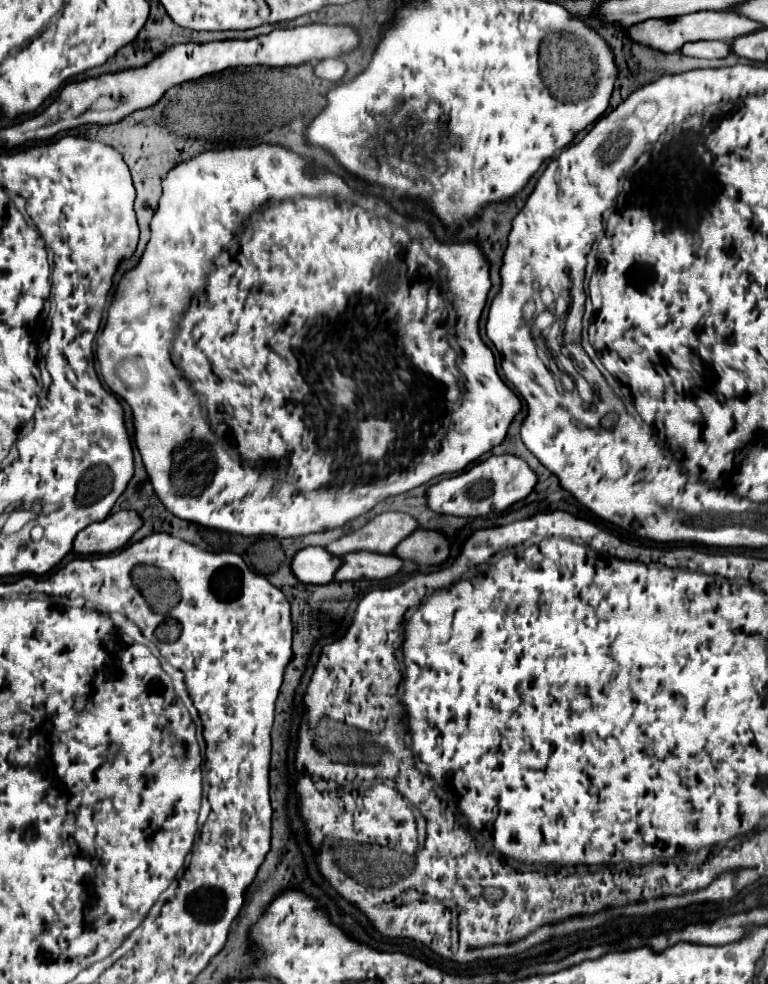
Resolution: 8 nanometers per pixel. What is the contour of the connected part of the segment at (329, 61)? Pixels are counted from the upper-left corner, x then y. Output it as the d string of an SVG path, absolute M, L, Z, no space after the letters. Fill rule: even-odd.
M324 58L324 60L318 60L314 64L314 72L316 72L318 78L338 82L346 72L346 64L342 60L338 60L338 58Z

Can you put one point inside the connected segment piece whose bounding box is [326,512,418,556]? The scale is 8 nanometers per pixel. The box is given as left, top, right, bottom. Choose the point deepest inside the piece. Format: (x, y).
(383, 532)

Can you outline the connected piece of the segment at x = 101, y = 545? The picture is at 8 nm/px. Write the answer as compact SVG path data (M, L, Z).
M120 510L106 520L92 522L74 540L76 554L112 554L128 544L134 532L142 526L142 518L132 510Z

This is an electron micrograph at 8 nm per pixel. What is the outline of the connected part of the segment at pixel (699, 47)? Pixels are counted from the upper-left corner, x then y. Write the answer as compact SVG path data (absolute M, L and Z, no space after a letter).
M688 42L680 52L692 58L726 58L732 48L730 42Z

